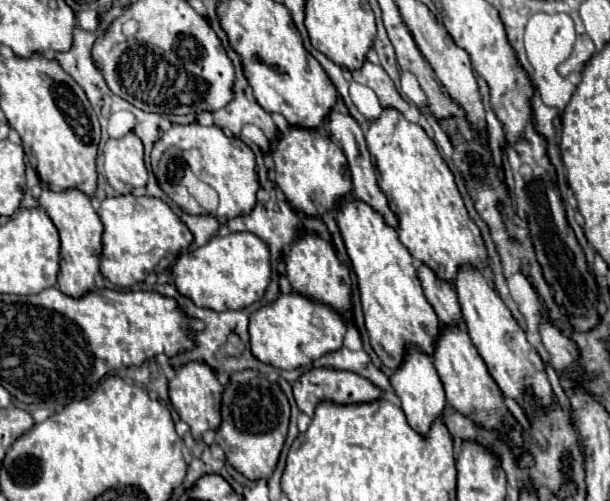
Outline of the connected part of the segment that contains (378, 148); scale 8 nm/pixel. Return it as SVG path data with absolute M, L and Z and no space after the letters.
M383 108L381 116L367 124L365 142L367 142L369 154L375 162L379 190L387 196L387 204L399 220L399 228L397 228L399 240L411 252L411 256L415 260L429 264L435 270L435 274L439 278L445 278L447 282L455 280L459 266L463 266L463 264L475 266L477 260L487 262L487 252L485 252L485 244L481 240L481 232L465 210L465 204L461 200L461 194L459 194L457 184L453 180L453 174L451 174L449 166L443 162L433 140L425 134L425 130L419 124L409 122L395 108Z

